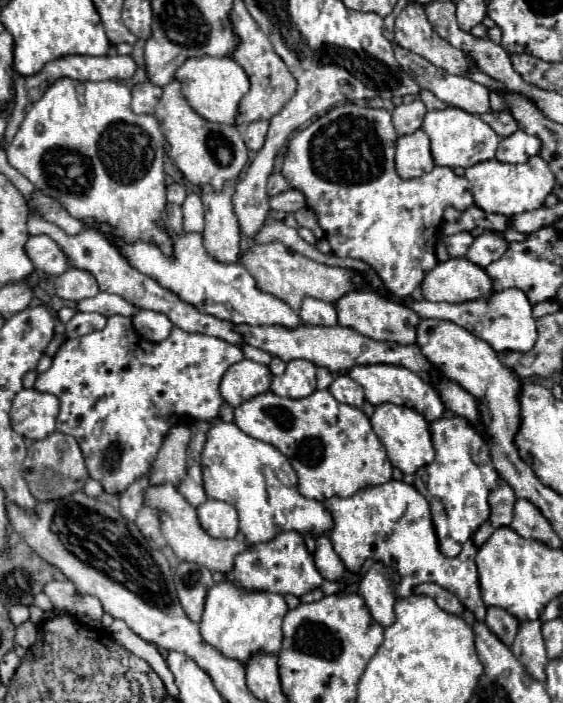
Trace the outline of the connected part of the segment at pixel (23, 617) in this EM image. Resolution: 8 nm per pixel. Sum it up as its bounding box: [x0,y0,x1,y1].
[9,604,29,626]

